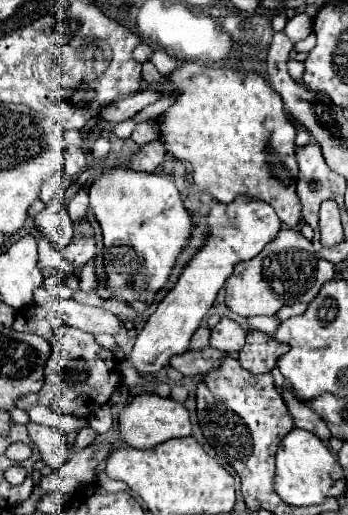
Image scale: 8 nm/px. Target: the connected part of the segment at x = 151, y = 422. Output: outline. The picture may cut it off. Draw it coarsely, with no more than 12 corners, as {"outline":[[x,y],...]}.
{"outline":[[155,393],[123,407],[119,441],[153,449],[191,435],[189,411]]}

